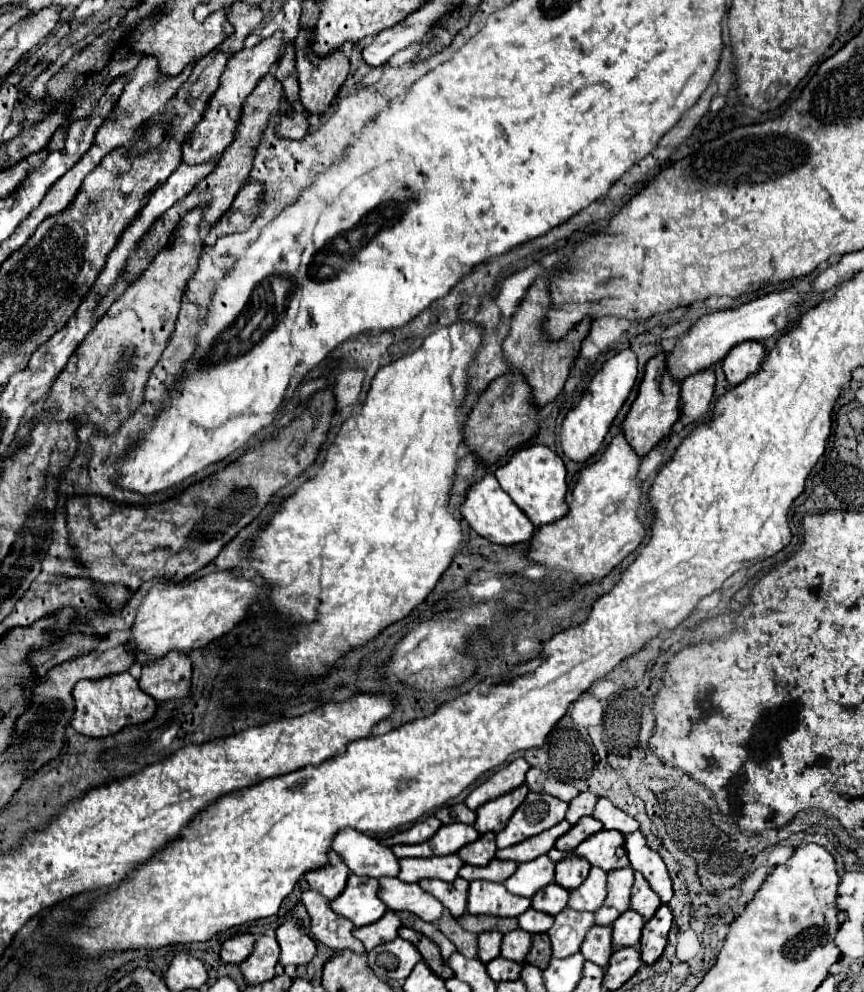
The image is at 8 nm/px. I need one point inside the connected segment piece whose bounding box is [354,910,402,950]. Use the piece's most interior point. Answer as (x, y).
(386, 929)

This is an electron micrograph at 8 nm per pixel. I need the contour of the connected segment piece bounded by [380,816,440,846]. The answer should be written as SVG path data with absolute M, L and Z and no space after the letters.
M428 816L426 820L416 822L416 824L410 826L408 830L396 832L394 836L382 836L380 842L382 842L384 846L396 846L396 844L420 844L420 842L430 840L430 838L436 834L438 828L440 828L440 820L434 818L434 816Z

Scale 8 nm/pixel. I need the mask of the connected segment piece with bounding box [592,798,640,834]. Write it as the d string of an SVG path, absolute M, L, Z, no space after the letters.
M600 798L598 800L592 816L596 820L600 820L606 830L618 830L622 834L632 834L634 830L640 828L640 824L632 816L628 816L626 812L616 808L608 798Z

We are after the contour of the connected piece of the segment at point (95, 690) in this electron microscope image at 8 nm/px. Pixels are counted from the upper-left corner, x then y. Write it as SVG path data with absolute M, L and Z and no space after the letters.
M116 674L100 680L82 680L74 686L74 700L76 710L72 718L72 728L78 734L90 736L90 738L106 738L116 732L120 732L124 726L130 724L142 724L150 720L156 712L156 700L148 694L144 694L138 688L138 682L128 674Z

